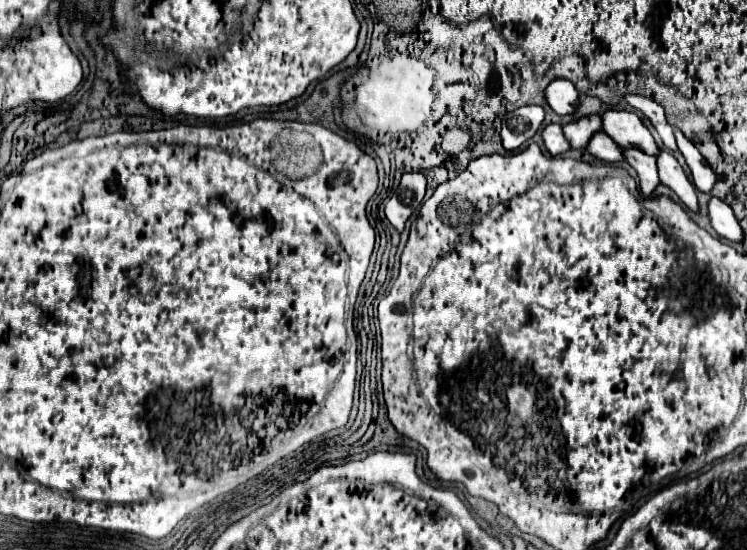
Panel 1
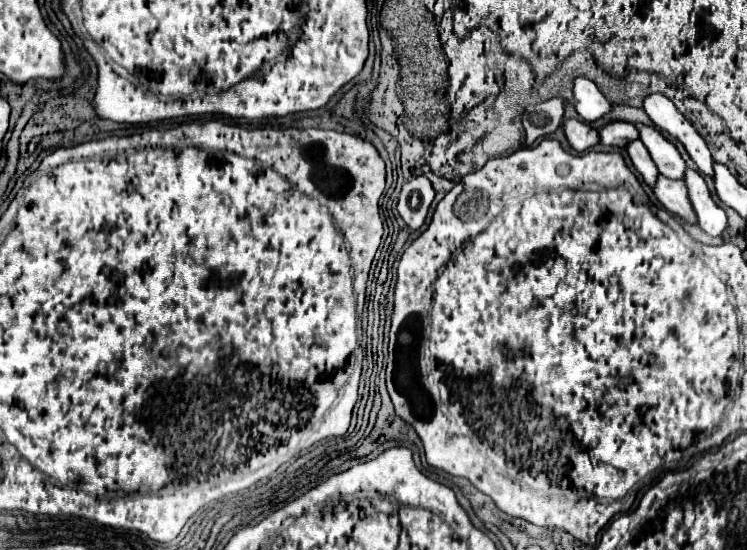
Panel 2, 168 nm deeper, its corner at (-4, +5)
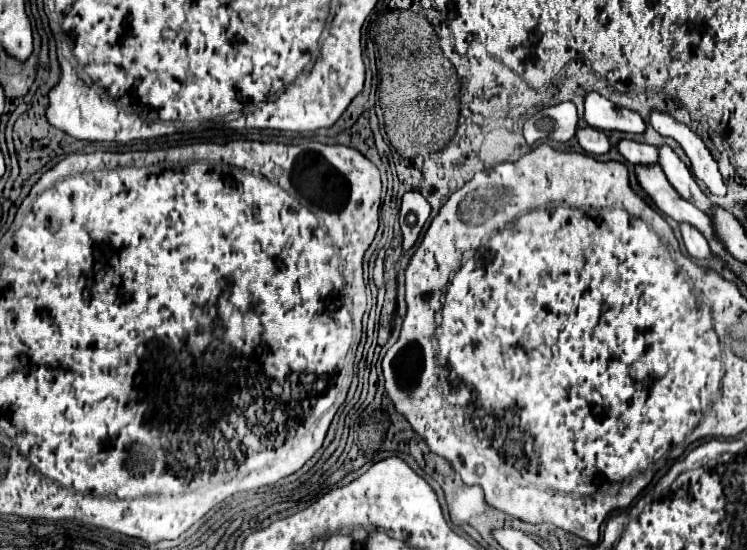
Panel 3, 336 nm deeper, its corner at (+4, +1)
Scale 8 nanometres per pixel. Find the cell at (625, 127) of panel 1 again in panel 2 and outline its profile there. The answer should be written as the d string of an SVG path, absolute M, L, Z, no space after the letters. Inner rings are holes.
M636 122L634 126L640 134L640 140L648 148L650 158L658 166L658 172L668 176L668 178L682 180L686 164L684 164L680 152L676 150L676 146L670 140L666 140L660 130L656 130L652 126L646 126L646 124L640 124L640 122Z

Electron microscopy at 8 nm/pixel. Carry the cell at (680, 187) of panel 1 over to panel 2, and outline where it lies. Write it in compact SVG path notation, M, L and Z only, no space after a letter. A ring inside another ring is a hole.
M686 168L684 184L688 188L688 198L692 202L692 208L696 210L700 228L710 236L722 236L726 232L726 214L712 200L704 178L696 170Z

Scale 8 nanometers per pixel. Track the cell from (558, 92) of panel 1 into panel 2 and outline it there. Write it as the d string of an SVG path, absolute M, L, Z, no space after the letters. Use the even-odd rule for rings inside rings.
M576 78L572 94L574 94L572 106L580 114L580 118L586 122L594 122L606 112L610 112L610 102L602 96L596 84L588 78Z

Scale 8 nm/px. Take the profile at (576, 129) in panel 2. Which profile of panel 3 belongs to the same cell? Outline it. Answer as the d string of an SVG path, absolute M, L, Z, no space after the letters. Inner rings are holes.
M582 128L576 132L576 138L580 142L580 146L586 150L586 154L592 154L592 156L600 156L600 154L606 154L610 150L610 142L606 138L604 132L596 130L596 128Z

